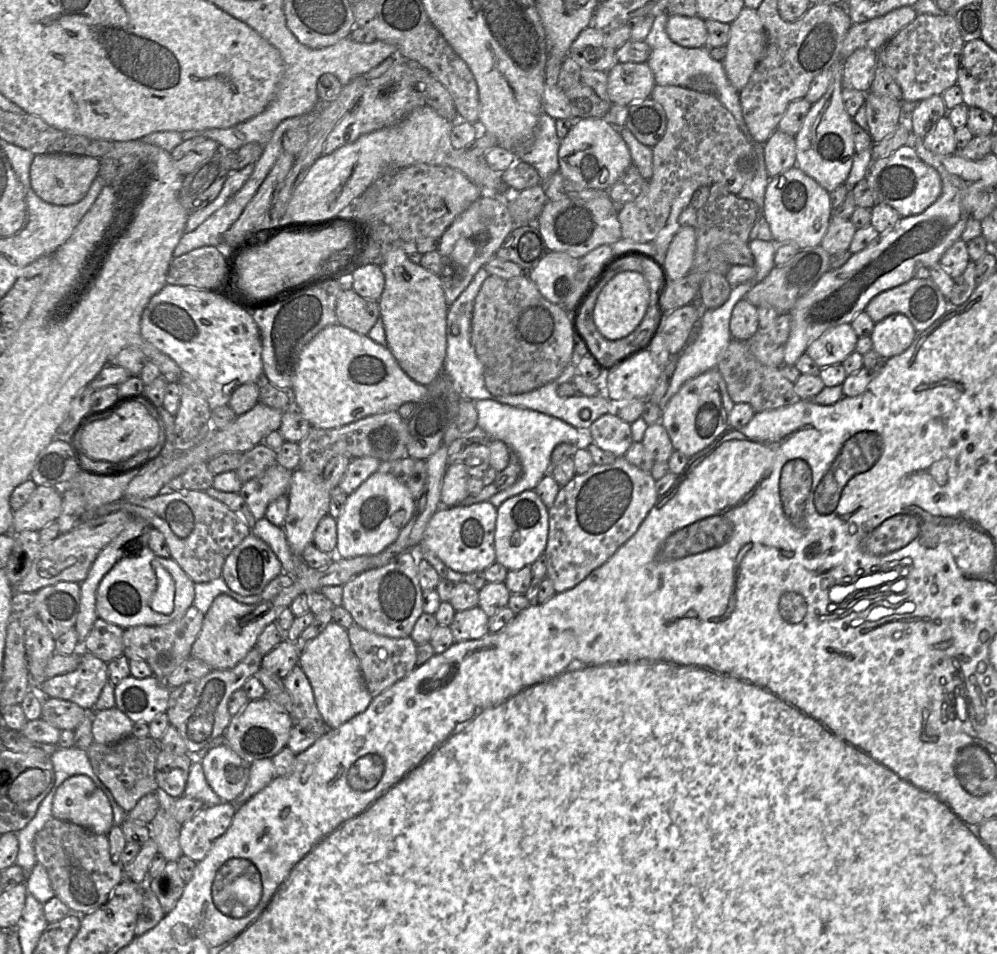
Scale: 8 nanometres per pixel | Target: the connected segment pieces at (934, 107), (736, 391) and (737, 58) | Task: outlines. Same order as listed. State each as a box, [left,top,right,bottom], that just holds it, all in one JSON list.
[[909,95,948,139],[716,339,800,413],[723,7,766,92]]

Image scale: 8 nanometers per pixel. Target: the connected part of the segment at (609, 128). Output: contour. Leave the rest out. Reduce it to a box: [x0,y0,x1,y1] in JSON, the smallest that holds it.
[559,118,632,190]

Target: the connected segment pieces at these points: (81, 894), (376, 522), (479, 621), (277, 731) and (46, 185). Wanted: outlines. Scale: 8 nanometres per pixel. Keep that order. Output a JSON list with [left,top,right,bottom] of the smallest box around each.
[[34,817,123,915],[335,470,415,559],[449,606,490,642],[224,698,293,764],[30,154,100,206]]

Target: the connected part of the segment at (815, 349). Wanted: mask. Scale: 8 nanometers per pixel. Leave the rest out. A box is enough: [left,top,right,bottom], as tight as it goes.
[805,323,858,368]

